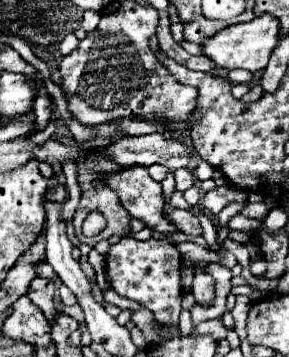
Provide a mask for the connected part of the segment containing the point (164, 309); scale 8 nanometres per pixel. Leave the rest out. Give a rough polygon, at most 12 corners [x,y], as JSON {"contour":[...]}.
{"contour":[[122,238],[106,256],[116,294],[178,328],[180,254]]}

